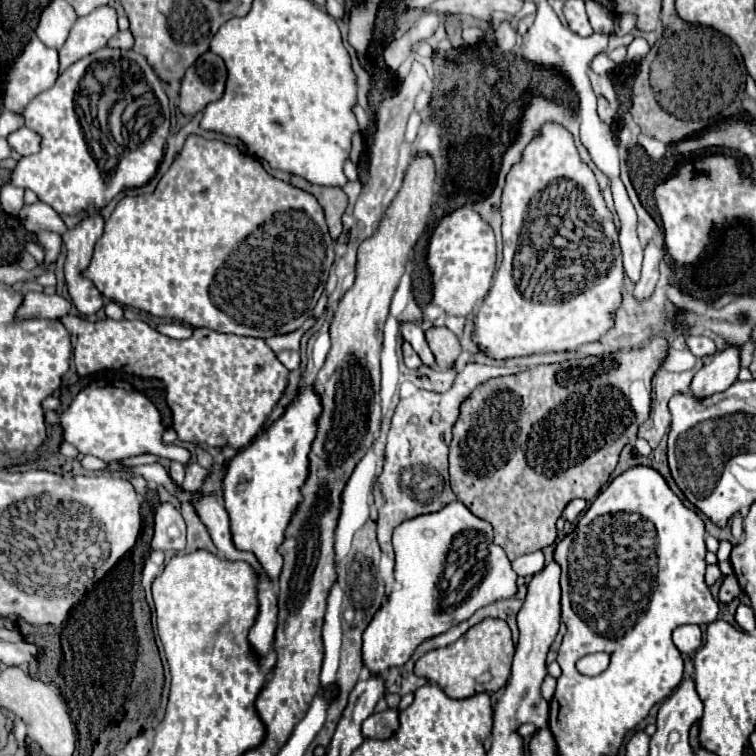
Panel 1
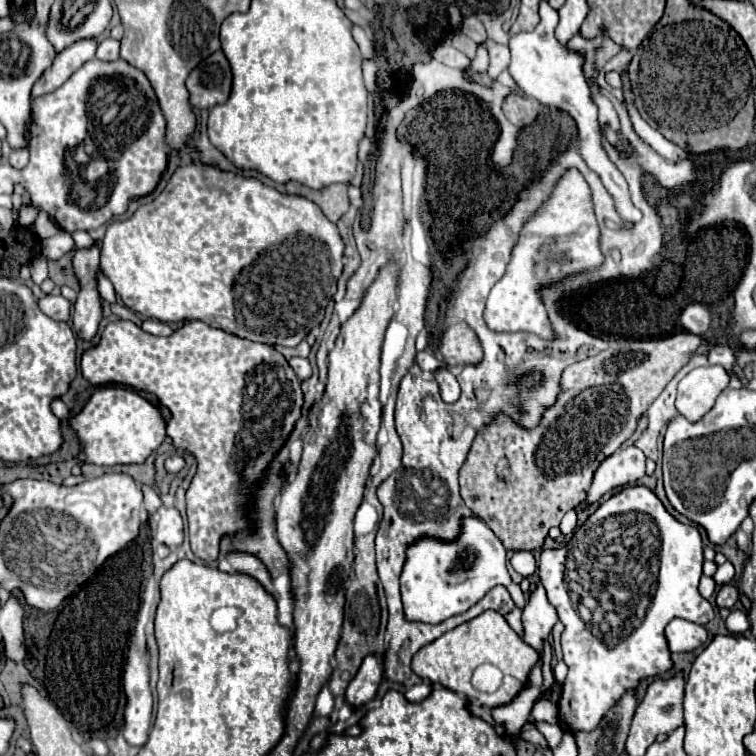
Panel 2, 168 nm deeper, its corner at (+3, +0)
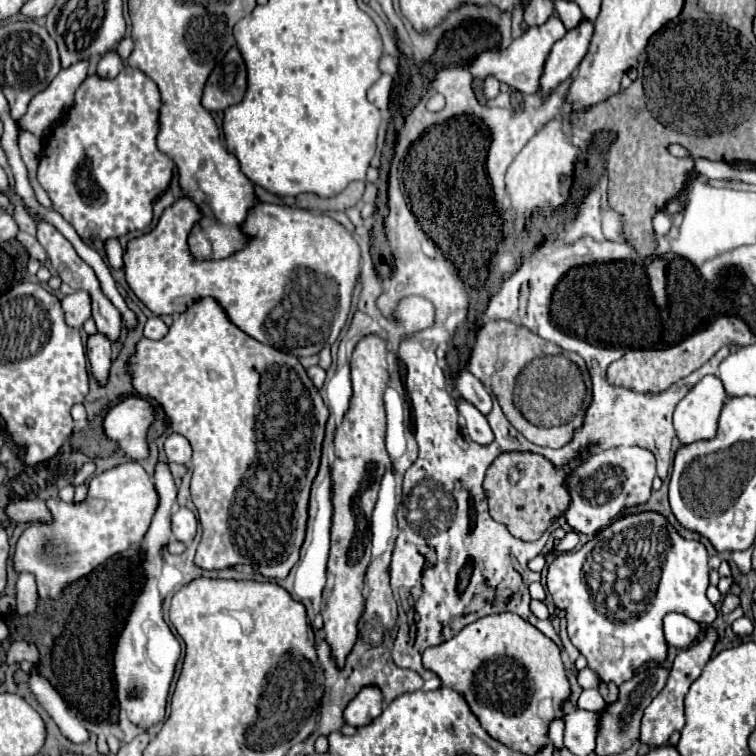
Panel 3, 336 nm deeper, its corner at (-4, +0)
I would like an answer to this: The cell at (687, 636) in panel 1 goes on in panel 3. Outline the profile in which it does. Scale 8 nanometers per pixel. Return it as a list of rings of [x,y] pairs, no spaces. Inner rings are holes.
[[[672,611],[664,617],[664,635],[666,635],[668,645],[676,649],[684,649],[684,647],[690,647],[698,639],[700,625],[688,619],[686,615]]]

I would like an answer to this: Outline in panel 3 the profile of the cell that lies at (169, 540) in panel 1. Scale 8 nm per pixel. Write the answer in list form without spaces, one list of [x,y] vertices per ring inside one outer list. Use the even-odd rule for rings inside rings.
[[[180,507],[176,511],[176,515],[172,515],[172,533],[174,533],[174,539],[182,541],[182,543],[192,543],[194,535],[196,535],[196,517],[190,509],[186,507]]]

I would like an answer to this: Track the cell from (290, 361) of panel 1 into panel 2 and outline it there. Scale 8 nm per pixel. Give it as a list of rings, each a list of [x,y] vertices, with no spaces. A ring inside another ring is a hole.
[[[291,357],[289,359],[289,365],[293,367],[293,371],[297,373],[299,379],[307,379],[311,377],[311,365],[307,359],[301,359],[301,357]]]

